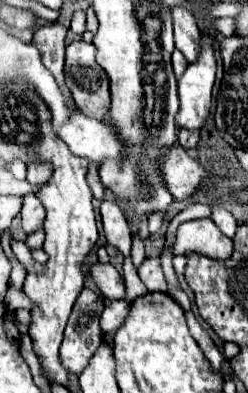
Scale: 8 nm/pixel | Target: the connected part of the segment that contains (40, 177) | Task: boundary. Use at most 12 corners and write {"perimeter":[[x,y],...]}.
{"perimeter":[[27,165],[27,181],[43,185],[51,177],[49,165]]}

